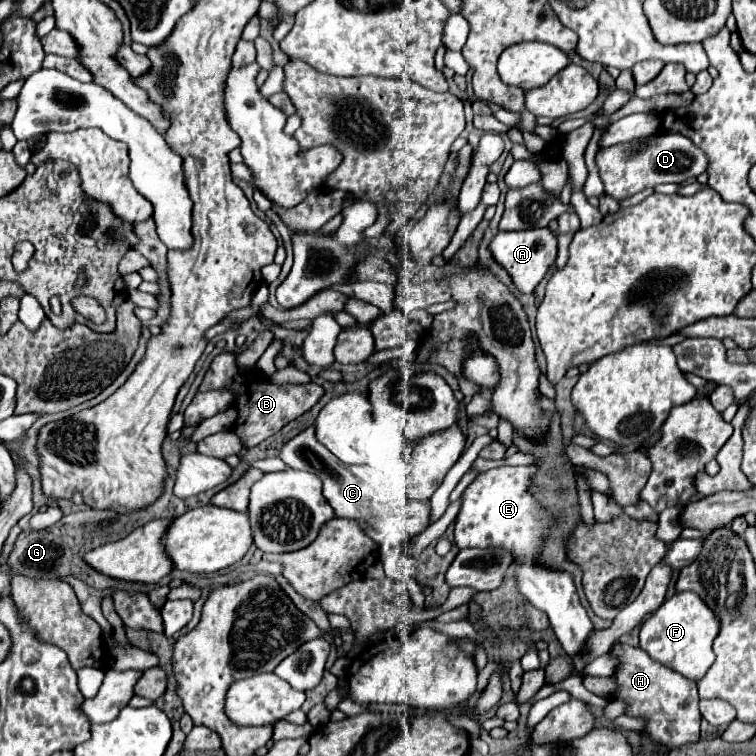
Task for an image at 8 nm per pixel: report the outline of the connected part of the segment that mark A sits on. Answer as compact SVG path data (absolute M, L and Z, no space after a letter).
M531 228L531 230L517 230L517 232L497 232L497 236L489 244L489 252L499 266L507 270L515 288L523 294L531 294L537 284L547 274L549 266L555 262L557 256L557 236L549 228Z

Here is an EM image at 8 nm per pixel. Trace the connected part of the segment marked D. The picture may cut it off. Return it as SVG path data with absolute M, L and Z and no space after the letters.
M661 132L643 140L631 140L599 148L595 164L601 172L605 194L621 202L645 188L655 188L667 182L685 182L691 176L699 176L707 168L707 158L687 136Z

